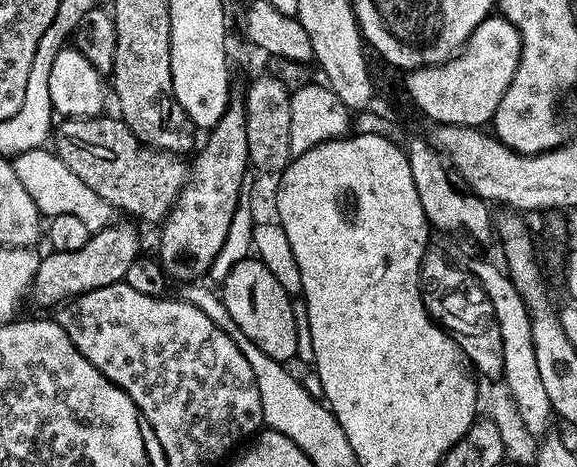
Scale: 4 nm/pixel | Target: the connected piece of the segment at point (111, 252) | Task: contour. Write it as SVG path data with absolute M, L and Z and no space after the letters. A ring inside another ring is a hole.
M114 222L109 227L90 235L87 246L74 252L50 251L49 256L42 255L37 262L37 273L33 279L31 300L43 307L52 309L91 290L103 286L120 284L124 281L131 262L142 251L141 240L129 224Z

